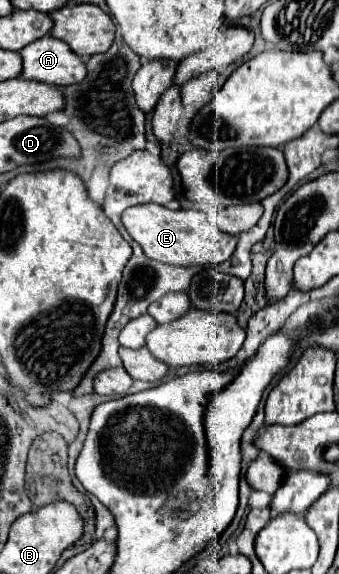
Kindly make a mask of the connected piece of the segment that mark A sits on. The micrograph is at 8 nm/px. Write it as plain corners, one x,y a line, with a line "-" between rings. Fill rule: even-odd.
46,35
20,51
24,59
22,77
58,87
80,83
86,75
86,65
60,39

